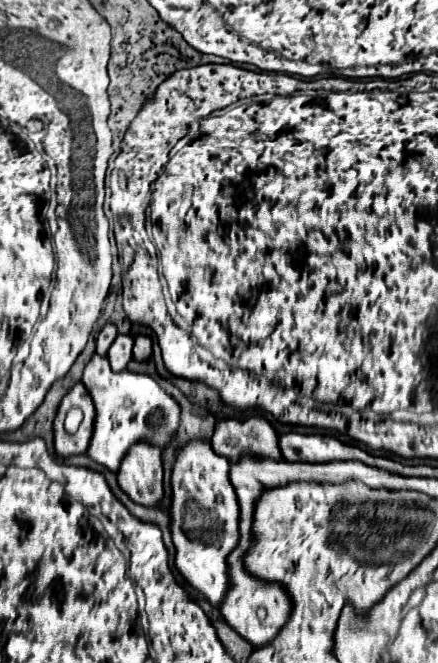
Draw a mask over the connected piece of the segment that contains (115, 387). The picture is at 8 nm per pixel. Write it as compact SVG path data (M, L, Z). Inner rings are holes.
M94 354L88 362L82 382L90 388L94 406L98 408L98 424L94 424L94 436L88 448L88 456L98 464L116 472L124 460L130 446L138 442L148 442L158 448L166 448L178 434L180 426L180 404L160 388L160 384L150 374L140 372L114 372L106 356ZM160 412L160 420L152 422L150 414Z

